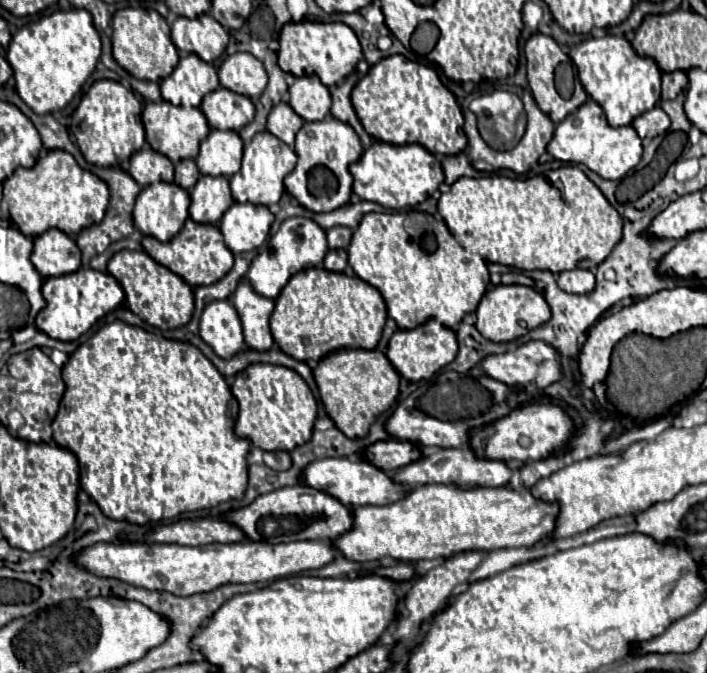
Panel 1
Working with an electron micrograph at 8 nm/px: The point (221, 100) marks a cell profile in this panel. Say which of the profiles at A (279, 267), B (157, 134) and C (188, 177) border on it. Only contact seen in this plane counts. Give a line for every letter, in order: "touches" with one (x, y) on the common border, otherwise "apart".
A: apart
B: touches (205, 118)
C: apart

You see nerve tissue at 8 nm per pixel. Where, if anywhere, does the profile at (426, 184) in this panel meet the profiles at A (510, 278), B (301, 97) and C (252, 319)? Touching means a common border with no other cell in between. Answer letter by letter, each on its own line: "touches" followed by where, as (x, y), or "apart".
A: apart
B: apart
C: apart

